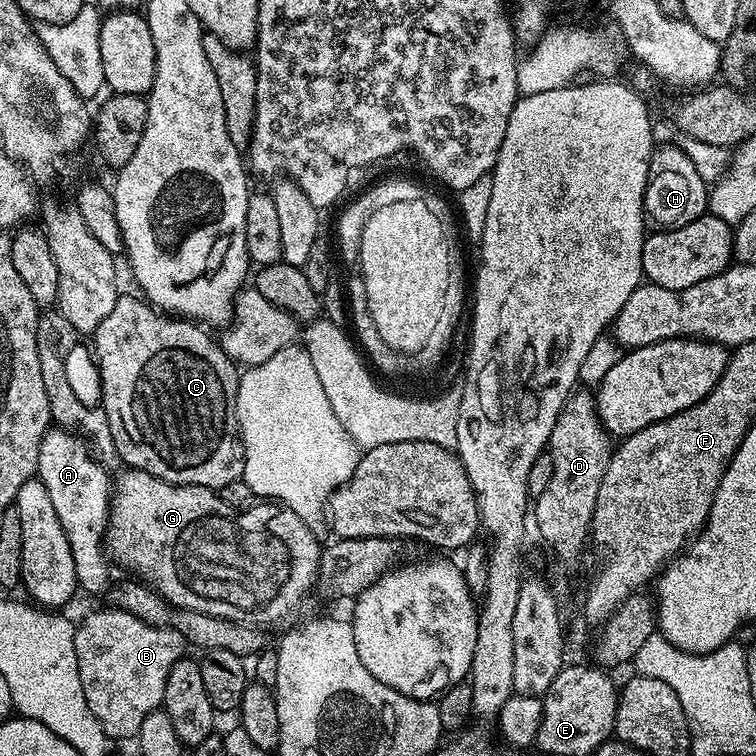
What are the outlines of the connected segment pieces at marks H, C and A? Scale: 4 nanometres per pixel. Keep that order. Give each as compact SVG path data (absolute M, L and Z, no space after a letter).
M660 150L655 153L648 171L648 185L644 195L647 219L661 229L681 228L708 212L710 188L694 166L691 155L679 150Z
M117 295L114 310L110 310L110 314L106 314L106 318L102 318L102 322L94 333L96 364L100 367L101 402L99 401L99 403L110 422L110 434L114 438L114 446L118 450L121 461L128 468L141 468L142 471L154 474L171 484L193 484L219 490L222 486L241 479L244 474L244 442L240 439L240 423L236 421L236 391L240 385L237 365L225 354L224 349L215 339L211 340L203 332L205 329L199 323L187 318L171 318L153 308L147 300L139 295L136 296Z
M52 426L42 438L42 446L38 450L36 476L46 486L54 511L58 514L58 522L62 522L62 530L66 530L66 542L70 542L70 554L74 554L79 591L107 593L110 588L110 557L106 551L110 507L109 473L75 432Z

